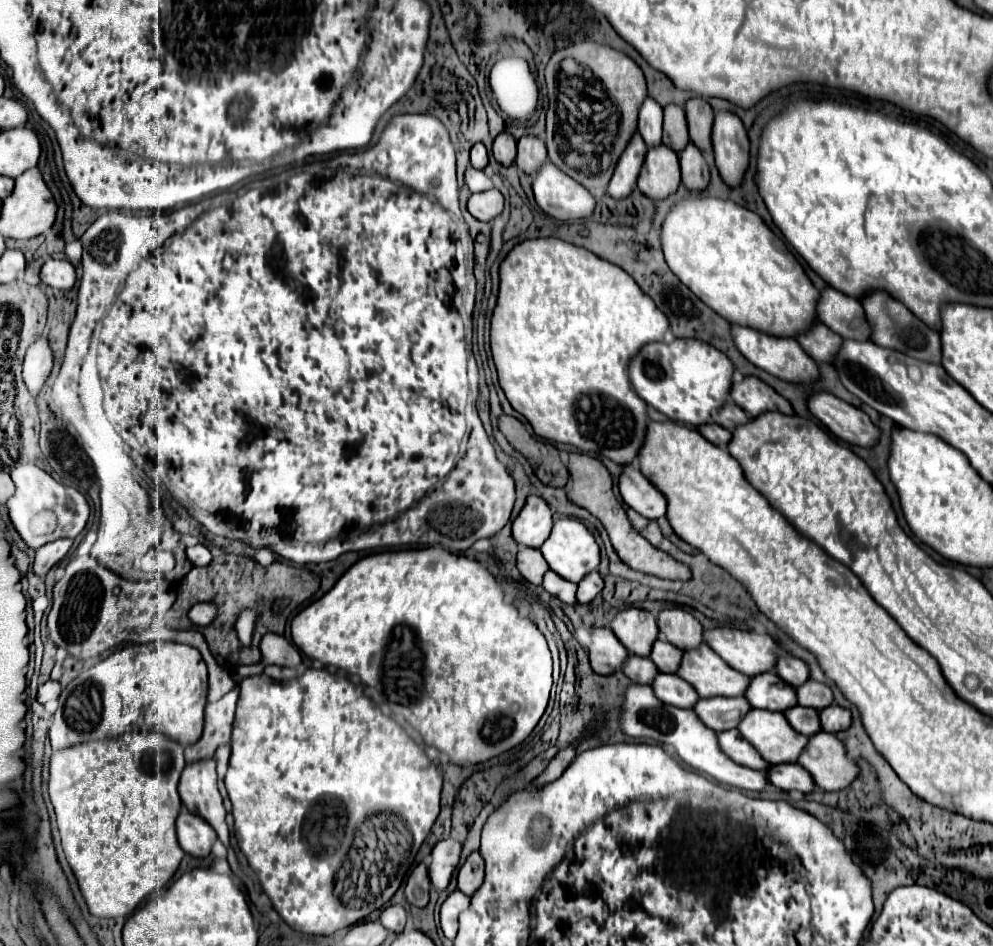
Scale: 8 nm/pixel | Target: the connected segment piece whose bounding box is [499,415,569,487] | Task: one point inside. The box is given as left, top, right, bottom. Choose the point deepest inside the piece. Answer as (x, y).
(542, 456)

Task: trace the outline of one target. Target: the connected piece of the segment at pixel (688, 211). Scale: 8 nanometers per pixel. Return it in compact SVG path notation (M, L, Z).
M689 197L679 201L665 217L661 231L663 253L671 271L715 313L725 317L733 325L751 327L771 337L795 337L805 333L811 323L817 323L819 289L809 281L805 269L785 243L763 223L763 219L733 203L715 197Z

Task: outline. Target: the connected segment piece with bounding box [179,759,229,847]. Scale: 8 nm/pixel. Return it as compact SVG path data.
M201 759L187 763L179 781L179 795L185 807L191 813L203 817L215 829L223 845L229 847L225 807L215 781L217 781L215 759Z

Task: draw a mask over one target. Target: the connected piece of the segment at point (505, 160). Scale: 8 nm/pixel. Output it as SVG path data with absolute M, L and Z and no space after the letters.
M507 131L497 135L497 139L493 143L493 155L495 155L497 163L509 167L517 155L517 141L513 139L513 135L509 135Z

